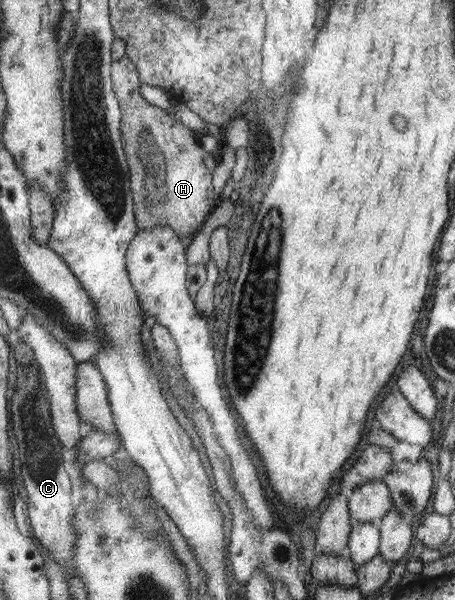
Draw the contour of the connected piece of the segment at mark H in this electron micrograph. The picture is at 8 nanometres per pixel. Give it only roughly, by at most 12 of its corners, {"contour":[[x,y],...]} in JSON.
{"contour":[[114,61],[139,230],[196,233],[214,209],[193,128]]}

